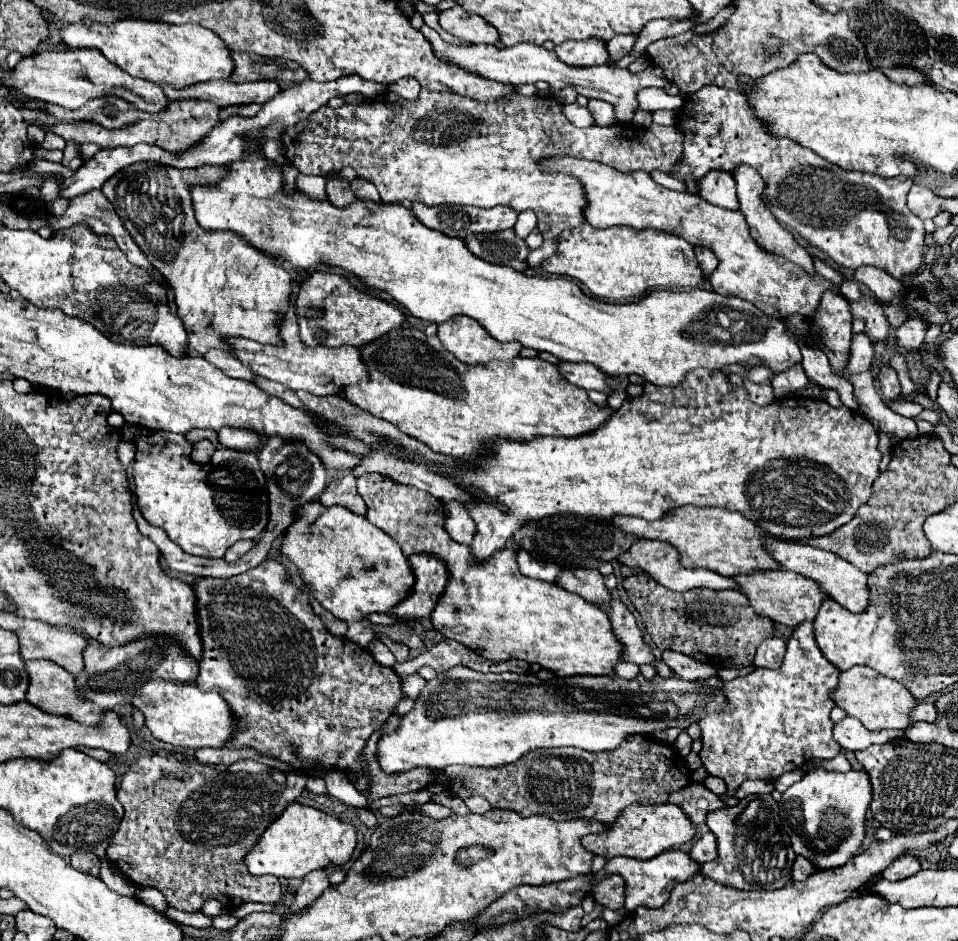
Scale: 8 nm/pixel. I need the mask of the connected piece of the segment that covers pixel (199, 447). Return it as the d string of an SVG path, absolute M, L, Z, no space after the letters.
M201 440L201 442L195 444L195 448L193 448L193 452L191 452L191 458L193 458L197 464L205 464L205 462L211 460L213 452L215 452L215 446L213 446L209 440Z

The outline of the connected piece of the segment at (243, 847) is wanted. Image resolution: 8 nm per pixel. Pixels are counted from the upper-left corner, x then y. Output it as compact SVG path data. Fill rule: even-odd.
M143 756L129 766L119 784L117 800L123 804L125 816L107 848L107 858L117 864L137 888L157 888L165 896L167 904L179 910L201 910L205 892L213 890L217 890L213 892L213 898L225 908L237 908L243 902L277 904L283 896L279 880L275 876L251 876L243 864L243 856L253 848L261 832L265 832L265 828L285 810L285 806L301 796L305 782L307 776L297 776L297 772L289 772L287 784L281 786L265 774L219 772L213 766L185 764L173 756ZM201 832L209 836L201 840Z

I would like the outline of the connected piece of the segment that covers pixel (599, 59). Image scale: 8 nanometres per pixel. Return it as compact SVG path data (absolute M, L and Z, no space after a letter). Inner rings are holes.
M599 38L591 40L569 40L559 46L555 46L555 54L561 62L571 66L595 66L595 64L613 64L617 68L627 68L635 58L625 56L617 62L611 60L609 50L605 48L605 42Z

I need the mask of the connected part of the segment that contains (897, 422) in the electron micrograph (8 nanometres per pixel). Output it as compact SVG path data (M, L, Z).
M871 371L864 375L853 374L847 378L853 384L853 396L859 404L859 412L879 430L887 434L895 434L899 438L913 438L917 436L917 426L911 418L895 414L889 406L881 400L877 382L873 380Z

